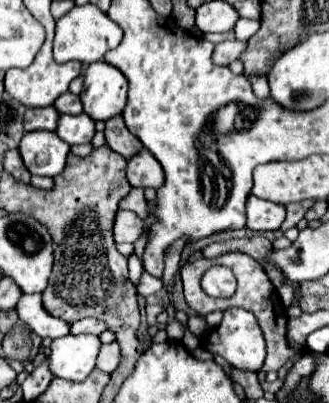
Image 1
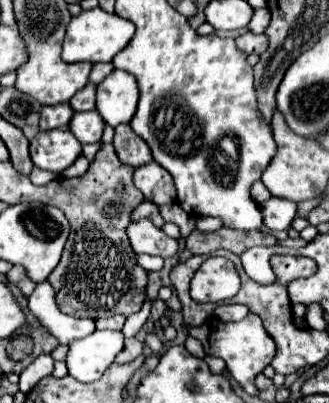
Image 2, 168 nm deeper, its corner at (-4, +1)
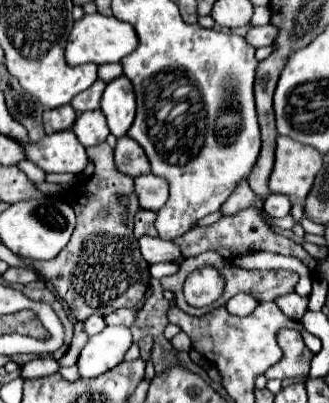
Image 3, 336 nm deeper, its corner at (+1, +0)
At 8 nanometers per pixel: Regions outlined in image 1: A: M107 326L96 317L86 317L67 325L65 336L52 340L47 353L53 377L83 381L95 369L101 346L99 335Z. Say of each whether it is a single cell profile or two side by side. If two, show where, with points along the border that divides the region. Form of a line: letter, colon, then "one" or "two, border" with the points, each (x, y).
A: two, border (67, 333), (88, 333), (98, 336)

